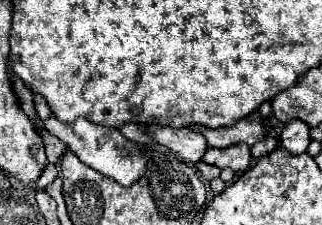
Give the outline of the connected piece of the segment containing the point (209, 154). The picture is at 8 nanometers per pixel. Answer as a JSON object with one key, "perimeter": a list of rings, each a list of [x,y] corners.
{"perimeter":[[[232,145],[226,149],[208,147],[202,161],[216,165],[220,169],[228,167],[228,169],[240,173],[240,171],[246,171],[250,165],[250,147],[248,145]]]}

